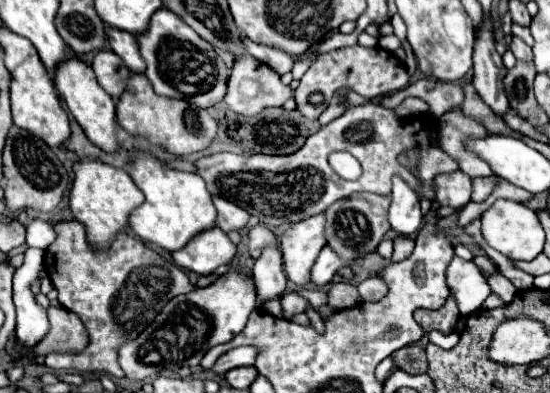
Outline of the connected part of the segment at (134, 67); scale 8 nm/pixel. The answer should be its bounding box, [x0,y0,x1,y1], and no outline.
[108,29,146,73]

